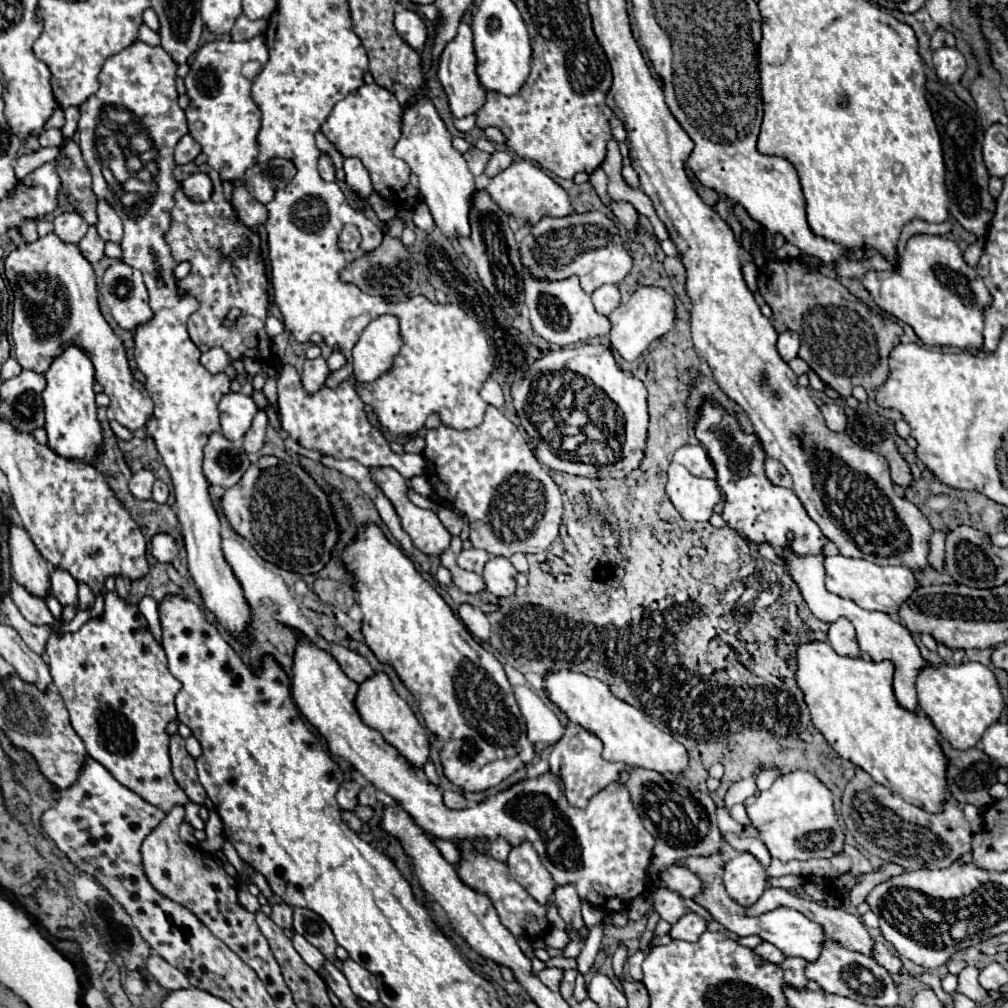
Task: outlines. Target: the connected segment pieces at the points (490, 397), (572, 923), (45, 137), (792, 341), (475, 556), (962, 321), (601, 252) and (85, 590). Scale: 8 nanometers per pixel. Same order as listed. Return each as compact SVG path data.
M488 378L488 380L484 382L480 396L482 396L488 404L492 404L492 406L496 406L496 408L502 410L502 406L504 406L504 396L502 396L502 388L498 386L498 382L496 382L494 378Z
M566 884L566 886L556 886L554 894L552 894L552 902L556 902L558 910L562 910L562 918L568 924L568 934L574 936L586 936L586 926L582 922L582 914L580 914L580 898L574 890L574 886Z
M58 128L46 130L38 136L38 142L42 148L58 148L62 142L62 130L58 130Z
M788 330L788 332L782 332L782 334L778 336L776 350L778 350L778 354L782 356L782 360L790 362L792 358L796 358L798 348L800 348L800 338L798 338L798 334L794 334L794 332Z
M468 548L468 550L462 550L458 554L458 566L464 568L464 570L472 570L472 572L480 574L484 564L488 562L488 558L490 558L490 554L486 554L486 550Z
M912 236L902 254L900 270L866 272L862 284L882 310L910 324L926 346L982 348L982 310L990 306L990 292L976 268L964 262L956 242L944 236Z
M572 214L564 218L542 218L536 226L530 226L528 234L518 244L524 272L532 278L564 280L578 276L584 292L594 292L602 284L618 284L632 268L632 258L624 248L624 242L614 226L614 220L600 214Z
M78 582L78 604L82 610L92 608L94 604L94 592L88 586L82 586L82 582Z

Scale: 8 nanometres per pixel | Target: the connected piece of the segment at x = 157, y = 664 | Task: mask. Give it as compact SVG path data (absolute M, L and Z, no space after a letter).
M106 592L104 612L84 622L76 632L52 632L46 642L46 654L50 656L52 684L62 694L74 732L82 738L82 742L86 742L86 752L108 768L120 784L162 812L168 814L176 804L186 804L188 798L178 788L170 772L170 736L166 734L166 724L176 720L174 696L180 690L180 682L168 672L166 652L148 630L148 622L140 614L138 606L122 600L116 592Z

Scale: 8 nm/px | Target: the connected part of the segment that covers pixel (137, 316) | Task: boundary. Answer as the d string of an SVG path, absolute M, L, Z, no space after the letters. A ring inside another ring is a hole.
M120 260L106 270L100 294L110 306L118 326L124 330L134 330L136 326L152 318L152 310L148 306L148 292L142 282L140 270L134 270Z

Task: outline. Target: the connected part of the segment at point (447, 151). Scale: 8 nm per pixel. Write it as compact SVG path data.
M424 94L406 104L402 110L402 136L394 146L394 154L402 158L418 176L418 190L424 196L424 202L428 204L436 226L452 238L458 234L470 236L468 212L472 204L470 194L476 190L474 176L470 174L462 154L452 148L450 132L440 120L434 104Z

